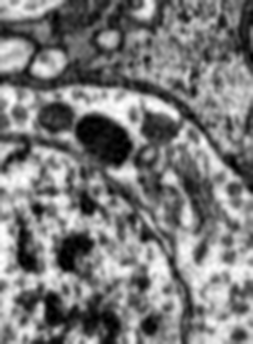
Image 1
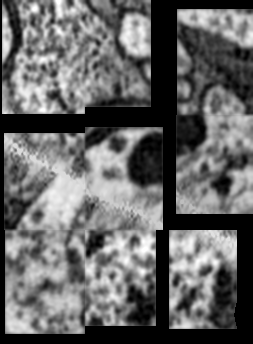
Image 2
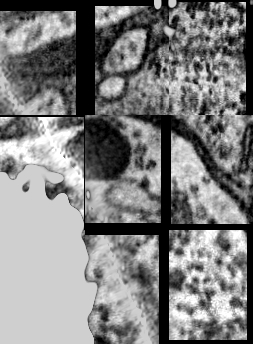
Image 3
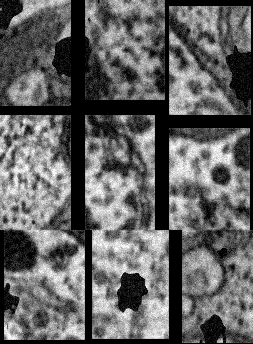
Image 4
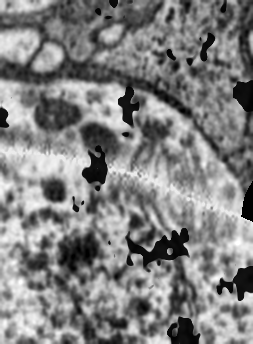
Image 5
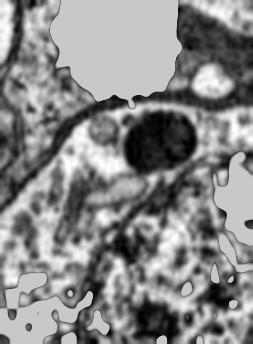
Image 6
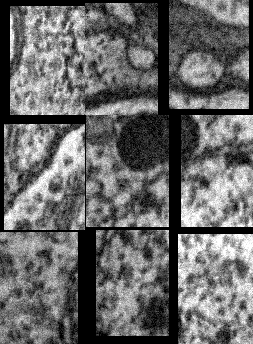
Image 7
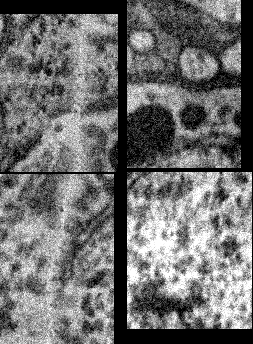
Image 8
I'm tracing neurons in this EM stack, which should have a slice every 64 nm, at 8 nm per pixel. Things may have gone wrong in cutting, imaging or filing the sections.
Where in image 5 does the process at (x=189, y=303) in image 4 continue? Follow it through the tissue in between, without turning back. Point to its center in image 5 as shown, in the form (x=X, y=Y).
(x=113, y=33)

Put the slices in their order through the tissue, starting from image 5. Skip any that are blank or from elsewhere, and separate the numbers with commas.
5, 1, 8, 7, 6, 3, 2, 4

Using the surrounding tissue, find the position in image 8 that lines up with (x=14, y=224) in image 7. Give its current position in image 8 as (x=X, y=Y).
(x=1, y=193)

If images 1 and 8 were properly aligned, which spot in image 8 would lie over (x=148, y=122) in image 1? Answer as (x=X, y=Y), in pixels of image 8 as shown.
(x=97, y=134)

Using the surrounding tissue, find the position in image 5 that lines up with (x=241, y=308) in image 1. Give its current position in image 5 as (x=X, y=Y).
(x=246, y=315)

